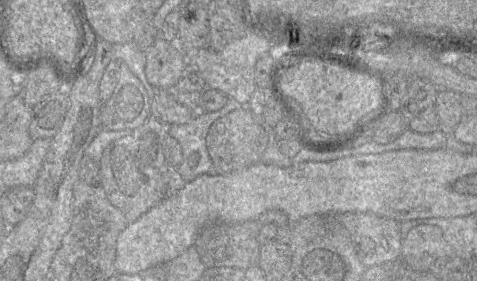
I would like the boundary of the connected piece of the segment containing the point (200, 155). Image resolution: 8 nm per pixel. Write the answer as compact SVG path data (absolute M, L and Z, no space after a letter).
M228 99L226 105L218 111L199 111L189 122L171 125L169 135L179 142L183 154L177 171L186 183L202 174L216 175L206 145L209 128L219 118L241 107L236 100Z

